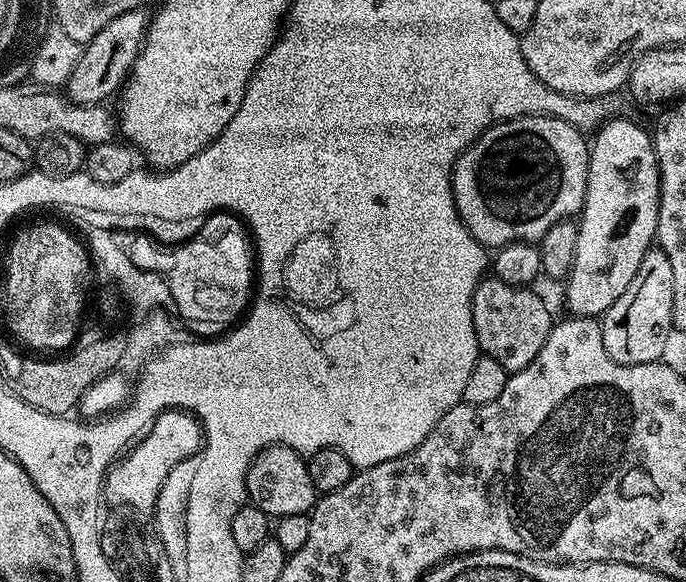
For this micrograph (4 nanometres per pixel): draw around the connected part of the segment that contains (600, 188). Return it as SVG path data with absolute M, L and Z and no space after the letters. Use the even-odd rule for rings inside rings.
M612 120L599 125L596 137L591 137L588 153L588 177L584 207L578 213L578 242L574 262L566 277L568 289L564 300L574 316L603 317L604 312L626 291L626 286L638 274L638 265L653 247L660 205L660 167L654 154L651 135L632 120Z

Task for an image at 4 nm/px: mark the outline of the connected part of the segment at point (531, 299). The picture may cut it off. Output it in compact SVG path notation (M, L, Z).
M495 278L481 280L474 290L472 321L478 346L483 355L494 358L494 362L502 362L510 374L530 366L530 362L538 358L538 350L542 350L554 323L547 302L532 291L536 290L528 286L510 286Z

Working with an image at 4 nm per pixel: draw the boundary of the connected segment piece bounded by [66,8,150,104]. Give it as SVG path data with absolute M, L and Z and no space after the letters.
M143 8L130 10L126 14L118 14L114 22L102 26L94 38L83 45L78 66L74 66L74 74L70 74L66 85L66 95L75 104L104 104L107 96L115 97L132 71L140 48L144 44L144 36L148 33L150 16Z

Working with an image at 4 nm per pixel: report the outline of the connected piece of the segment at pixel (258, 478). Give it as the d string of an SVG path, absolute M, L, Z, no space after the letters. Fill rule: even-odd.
M272 444L253 458L246 474L246 486L250 503L266 513L269 518L311 513L318 499L314 482L310 482L307 459L301 453L290 450L290 446L281 444Z

